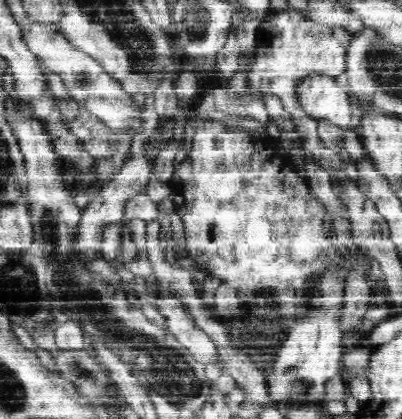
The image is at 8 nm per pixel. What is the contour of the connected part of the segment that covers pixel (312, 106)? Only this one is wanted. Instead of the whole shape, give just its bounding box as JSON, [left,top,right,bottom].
[293,75,350,125]

